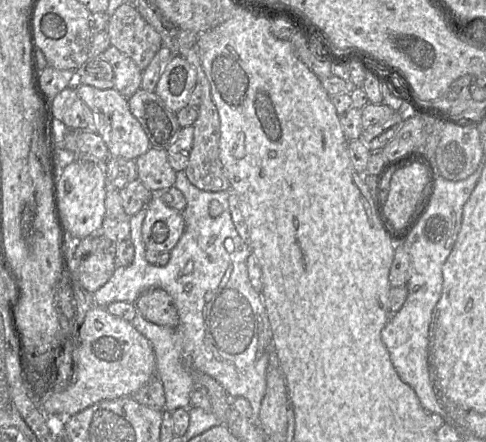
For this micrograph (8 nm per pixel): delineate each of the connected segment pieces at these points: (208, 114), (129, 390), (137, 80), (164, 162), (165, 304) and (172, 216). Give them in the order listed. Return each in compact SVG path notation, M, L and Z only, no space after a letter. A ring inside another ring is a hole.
M197 42L195 49L190 49L188 54L184 54L184 58L196 69L197 82L202 87L202 101L199 105L199 114L193 124L193 144L189 155L189 161L184 173L188 180L200 190L210 192L228 190L230 188L230 183L223 172L223 166L219 158L219 114L211 96L209 82L201 66Z
M94 305L83 322L78 322L74 335L58 345L50 368L38 374L27 367L23 371L23 384L28 396L47 417L70 417L99 401L132 396L155 376L155 355L148 339L131 322L111 315L105 307ZM69 350L73 359L71 381L65 389L57 389L61 357Z
M111 45L99 57L111 65L114 73L114 89L122 96L130 98L141 88L143 71L126 54Z
M151 147L135 163L138 179L151 192L161 193L174 186L176 171L169 164L167 149Z
M150 288L139 295L134 303L137 311L153 324L176 328L179 316L172 297L161 288Z
M153 194L145 208L141 232L146 249L170 252L185 230L182 212L165 204L158 194Z

